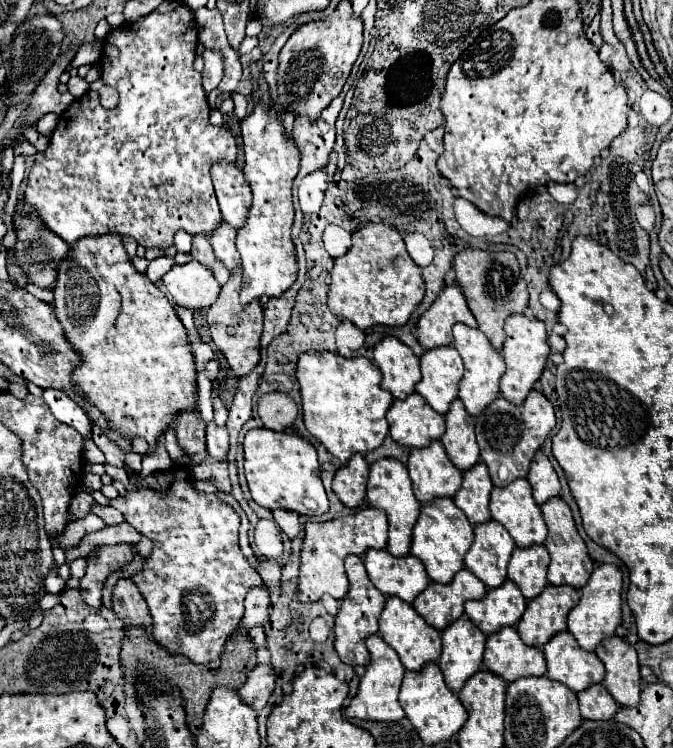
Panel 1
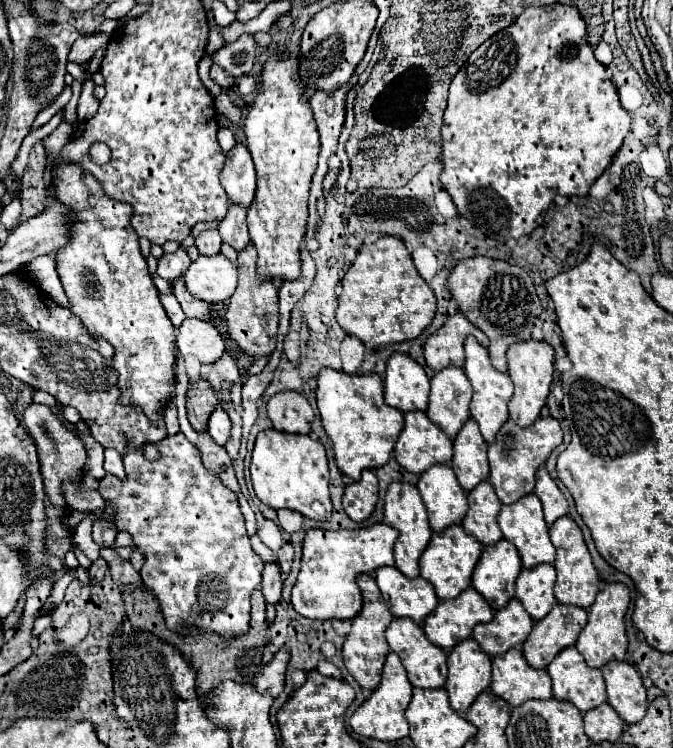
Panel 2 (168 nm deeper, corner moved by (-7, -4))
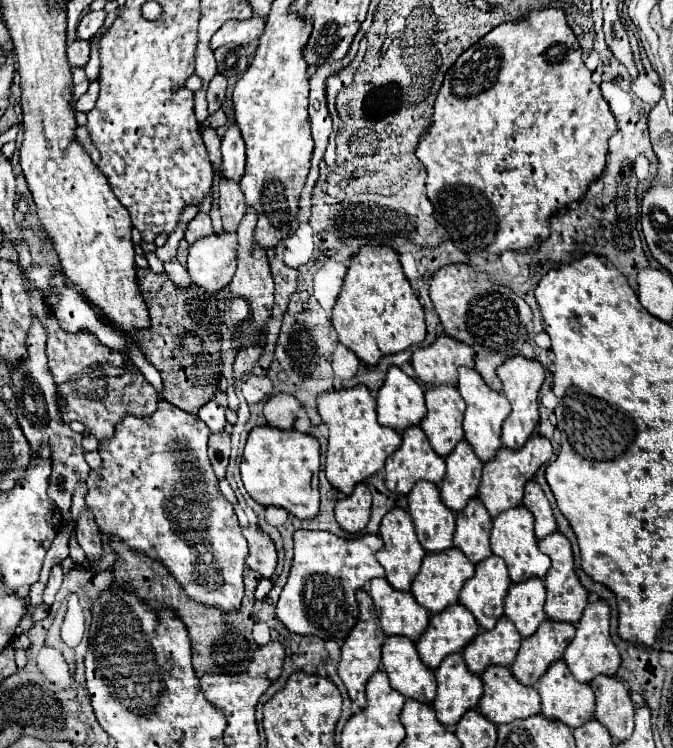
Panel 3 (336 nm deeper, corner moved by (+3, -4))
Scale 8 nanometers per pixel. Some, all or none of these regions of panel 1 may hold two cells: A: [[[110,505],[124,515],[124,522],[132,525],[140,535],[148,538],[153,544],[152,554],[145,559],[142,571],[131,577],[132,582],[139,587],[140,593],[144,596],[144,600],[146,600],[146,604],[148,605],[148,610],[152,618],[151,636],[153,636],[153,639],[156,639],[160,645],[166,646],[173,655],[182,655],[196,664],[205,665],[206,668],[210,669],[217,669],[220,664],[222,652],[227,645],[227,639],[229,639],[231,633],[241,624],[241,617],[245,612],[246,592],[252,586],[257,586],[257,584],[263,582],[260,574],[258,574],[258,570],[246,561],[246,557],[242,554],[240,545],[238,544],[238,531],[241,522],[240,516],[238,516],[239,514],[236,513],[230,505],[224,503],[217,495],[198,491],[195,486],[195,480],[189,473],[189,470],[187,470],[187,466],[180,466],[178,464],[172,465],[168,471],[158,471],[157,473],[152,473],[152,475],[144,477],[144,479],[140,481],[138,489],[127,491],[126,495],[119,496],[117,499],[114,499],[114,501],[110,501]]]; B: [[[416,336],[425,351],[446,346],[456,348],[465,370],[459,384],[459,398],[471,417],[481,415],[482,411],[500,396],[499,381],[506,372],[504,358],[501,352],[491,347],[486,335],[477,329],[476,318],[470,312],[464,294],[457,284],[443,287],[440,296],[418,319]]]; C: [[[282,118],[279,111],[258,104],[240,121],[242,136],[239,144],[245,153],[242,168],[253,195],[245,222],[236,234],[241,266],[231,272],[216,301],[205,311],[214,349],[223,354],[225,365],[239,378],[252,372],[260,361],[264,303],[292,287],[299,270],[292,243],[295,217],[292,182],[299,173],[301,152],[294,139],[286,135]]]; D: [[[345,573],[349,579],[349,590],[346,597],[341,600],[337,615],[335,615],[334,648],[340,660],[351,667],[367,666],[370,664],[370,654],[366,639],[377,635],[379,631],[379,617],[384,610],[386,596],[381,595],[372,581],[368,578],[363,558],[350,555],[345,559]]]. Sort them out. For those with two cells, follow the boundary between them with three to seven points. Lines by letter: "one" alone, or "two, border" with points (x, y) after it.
A: one
B: two, border (476, 328), (458, 322), (452, 328), (452, 345)
C: two, border (241, 266), (242, 278), (238, 299), (244, 304), (255, 299), (263, 303)
D: one

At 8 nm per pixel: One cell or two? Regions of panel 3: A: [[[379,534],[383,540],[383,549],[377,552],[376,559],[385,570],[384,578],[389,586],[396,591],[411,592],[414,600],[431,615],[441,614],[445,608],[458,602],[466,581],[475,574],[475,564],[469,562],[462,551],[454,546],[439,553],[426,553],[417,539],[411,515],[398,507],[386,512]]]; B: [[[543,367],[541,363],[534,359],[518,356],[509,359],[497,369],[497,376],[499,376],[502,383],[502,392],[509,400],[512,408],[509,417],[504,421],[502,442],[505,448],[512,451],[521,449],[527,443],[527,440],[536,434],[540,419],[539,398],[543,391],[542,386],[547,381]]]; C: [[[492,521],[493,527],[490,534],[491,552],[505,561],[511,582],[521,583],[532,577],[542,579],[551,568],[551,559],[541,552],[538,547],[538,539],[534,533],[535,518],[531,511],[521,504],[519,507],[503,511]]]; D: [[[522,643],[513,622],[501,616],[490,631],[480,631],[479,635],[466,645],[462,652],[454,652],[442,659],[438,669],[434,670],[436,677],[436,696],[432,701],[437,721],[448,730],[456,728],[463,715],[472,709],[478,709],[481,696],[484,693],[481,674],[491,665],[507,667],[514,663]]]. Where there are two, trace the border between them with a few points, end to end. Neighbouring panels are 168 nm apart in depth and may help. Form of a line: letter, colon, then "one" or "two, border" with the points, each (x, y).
A: two, border (426, 553), (422, 558), (418, 572), (410, 584), (410, 591)
B: one
C: one
D: two, border (462, 652), (462, 659), (466, 667), (480, 675)

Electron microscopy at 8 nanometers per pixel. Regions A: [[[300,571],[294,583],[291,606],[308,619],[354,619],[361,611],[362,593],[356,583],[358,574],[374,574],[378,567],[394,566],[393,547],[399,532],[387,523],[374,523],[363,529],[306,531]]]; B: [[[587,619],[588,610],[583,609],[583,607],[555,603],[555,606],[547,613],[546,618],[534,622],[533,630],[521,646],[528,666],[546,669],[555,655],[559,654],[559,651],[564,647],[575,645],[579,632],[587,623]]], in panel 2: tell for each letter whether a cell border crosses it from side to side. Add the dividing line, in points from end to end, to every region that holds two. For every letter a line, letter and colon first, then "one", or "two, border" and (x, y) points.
A: one
B: one

